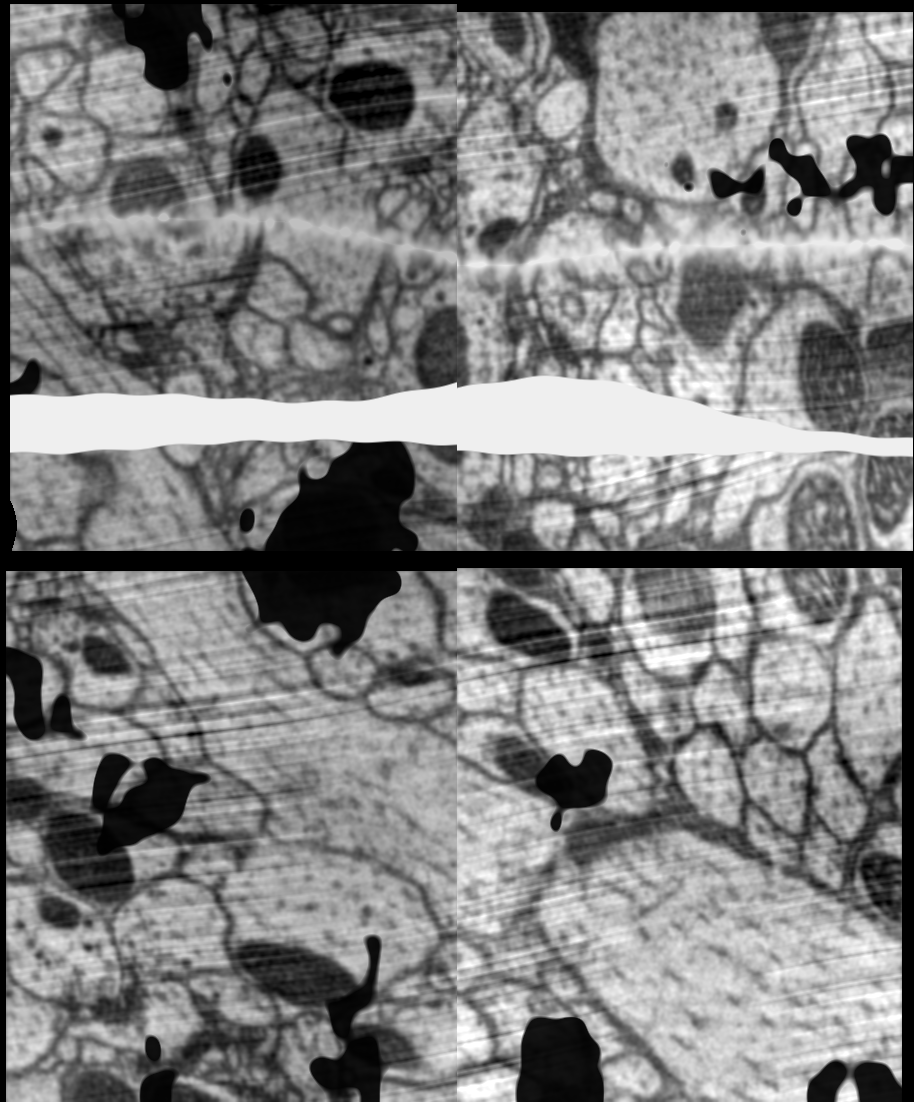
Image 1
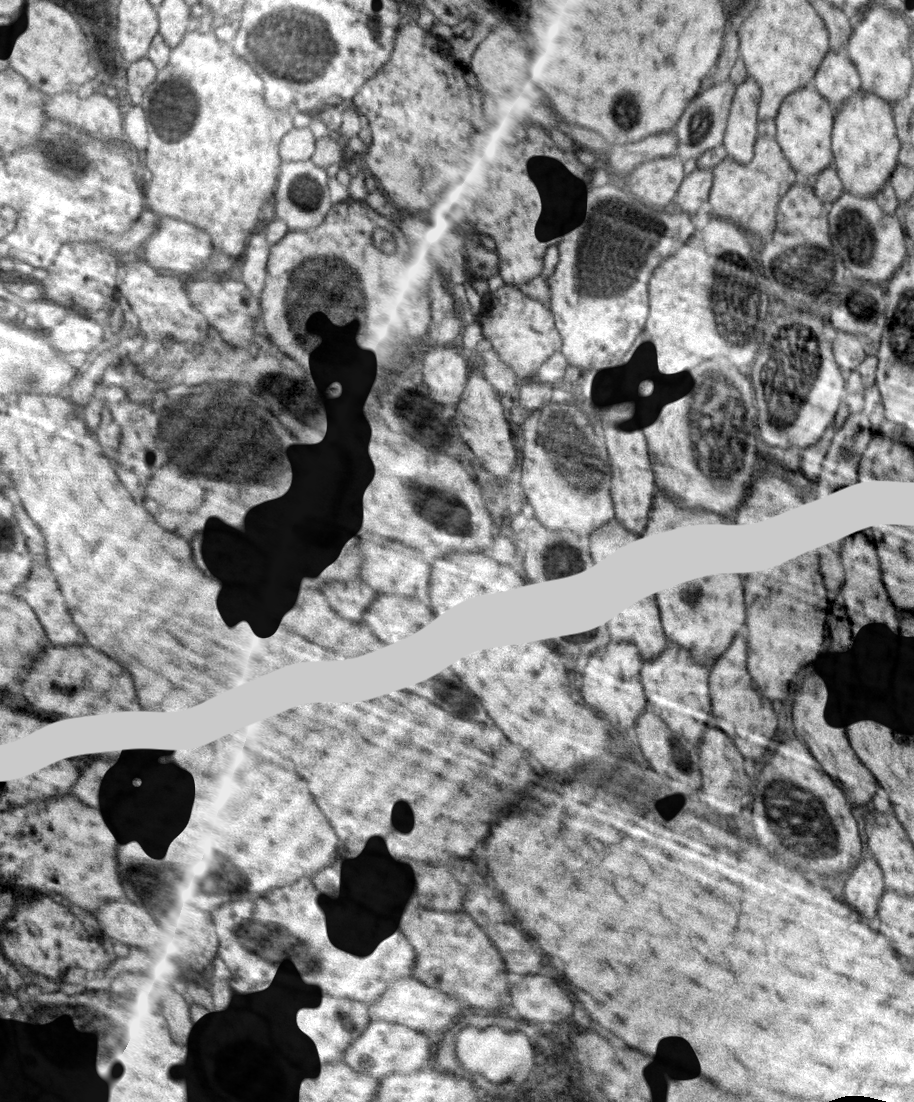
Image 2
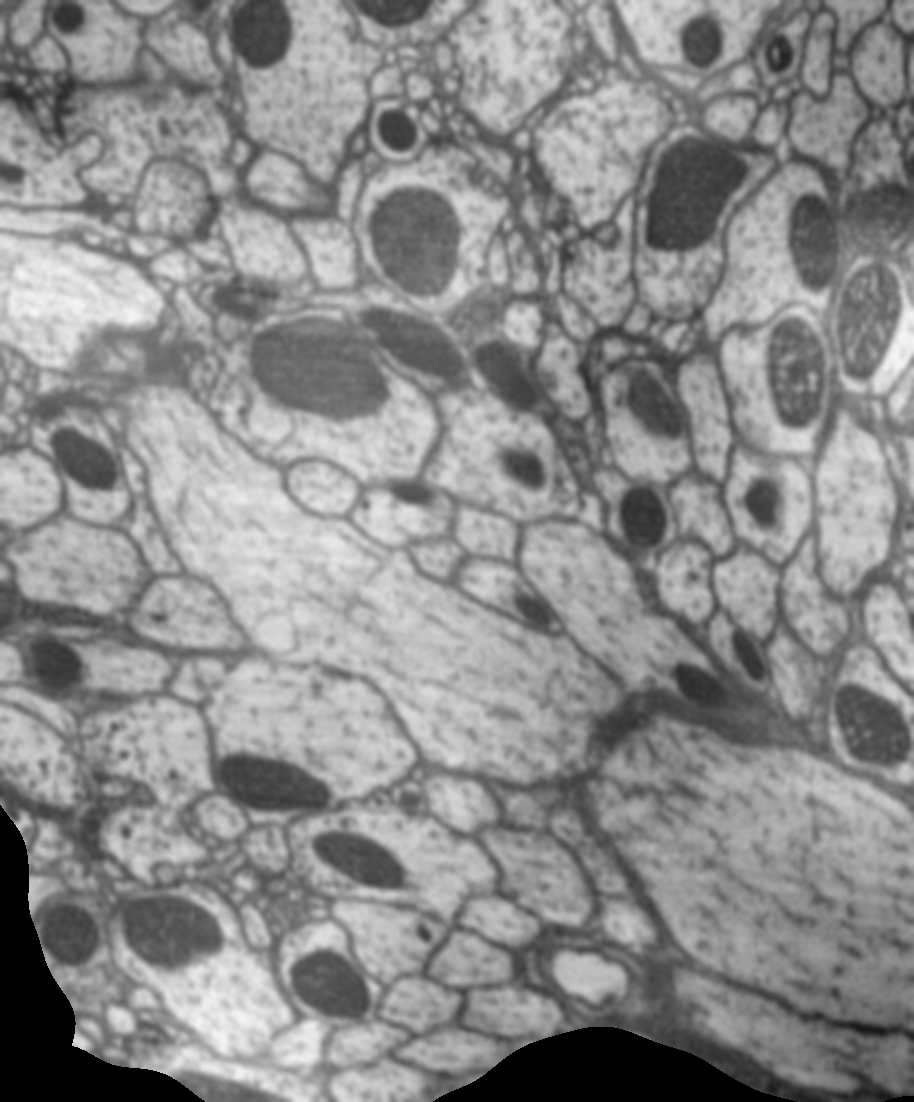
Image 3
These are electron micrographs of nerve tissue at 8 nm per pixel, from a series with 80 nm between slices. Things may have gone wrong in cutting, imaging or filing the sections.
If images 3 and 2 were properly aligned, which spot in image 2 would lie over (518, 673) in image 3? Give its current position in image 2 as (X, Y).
(450, 764)

